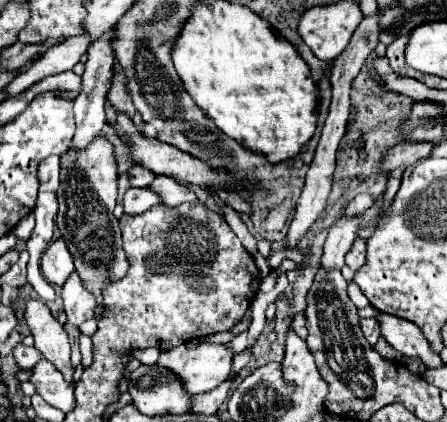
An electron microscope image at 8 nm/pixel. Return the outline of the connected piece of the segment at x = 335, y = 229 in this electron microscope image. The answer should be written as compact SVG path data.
M342 216L328 232L326 244L324 244L324 254L320 264L324 270L332 268L342 268L344 266L344 256L352 248L352 242L358 238L358 228L360 228L362 216Z

